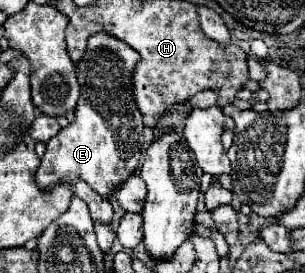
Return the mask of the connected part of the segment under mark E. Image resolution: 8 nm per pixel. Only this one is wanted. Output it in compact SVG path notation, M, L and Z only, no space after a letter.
M105 31L89 37L85 55L77 61L81 95L75 107L75 119L47 141L47 151L35 173L41 189L49 189L57 181L73 183L81 177L99 195L109 197L115 185L137 171L145 127L133 95L133 71L139 59L135 49Z

